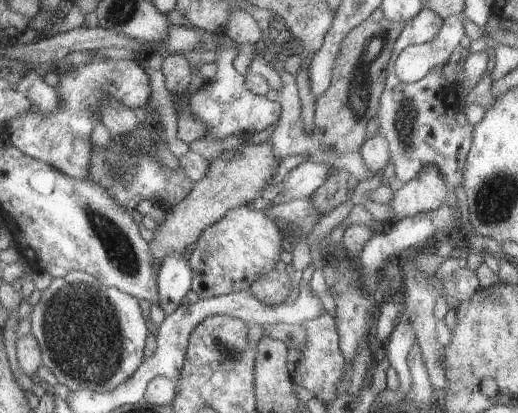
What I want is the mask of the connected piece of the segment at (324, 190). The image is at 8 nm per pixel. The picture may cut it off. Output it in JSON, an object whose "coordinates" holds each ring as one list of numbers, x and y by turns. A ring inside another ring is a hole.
{"coordinates":[[328,170,327,176,321,186,318,186,307,199,314,206,316,214,321,217,347,199,347,178,351,176,346,170]]}

